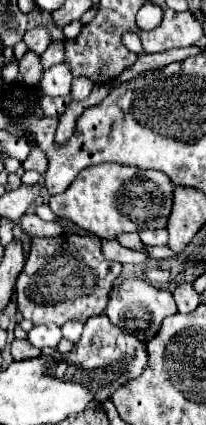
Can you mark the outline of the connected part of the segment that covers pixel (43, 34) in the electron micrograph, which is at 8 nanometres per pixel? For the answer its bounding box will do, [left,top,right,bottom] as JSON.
[23,26,51,54]

